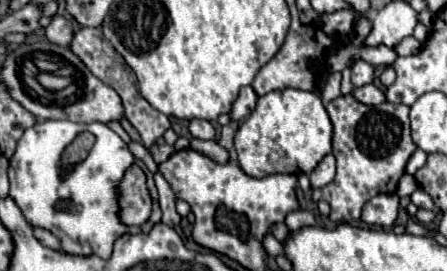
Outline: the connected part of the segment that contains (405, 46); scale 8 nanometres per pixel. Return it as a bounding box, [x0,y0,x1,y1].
[396,36,424,56]

